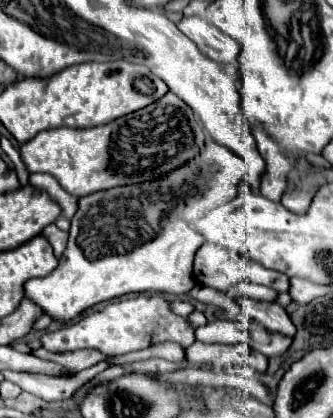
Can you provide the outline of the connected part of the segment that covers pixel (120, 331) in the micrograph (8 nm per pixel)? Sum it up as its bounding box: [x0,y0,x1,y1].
[48,294,196,356]

